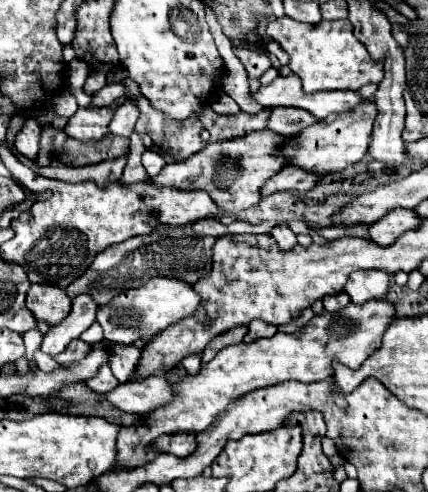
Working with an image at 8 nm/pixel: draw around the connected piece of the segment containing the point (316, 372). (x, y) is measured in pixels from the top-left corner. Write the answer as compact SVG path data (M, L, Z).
M369 300L363 304L351 302L337 314L315 314L309 324L291 334L277 332L275 336L259 338L249 346L243 342L237 346L227 346L225 350L217 352L211 362L201 364L199 374L187 374L183 380L173 382L173 402L169 402L169 406L161 406L161 410L153 410L153 414L139 416L145 418L145 426L121 426L121 432L117 436L117 468L113 470L129 470L151 462L159 452L149 448L161 434L203 432L213 424L221 410L225 410L233 400L245 396L247 392L267 388L285 380L325 380L333 376L333 362L357 370L373 354L373 350L381 346L381 336L393 320L395 306L389 300Z

